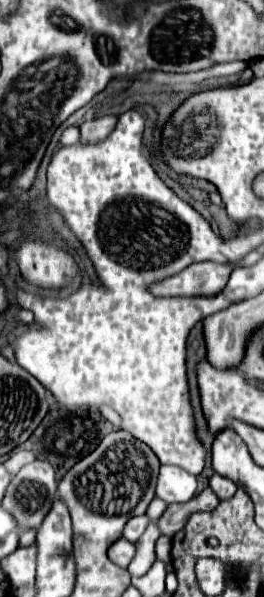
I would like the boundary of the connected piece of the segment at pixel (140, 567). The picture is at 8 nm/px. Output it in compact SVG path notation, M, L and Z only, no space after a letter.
M150 521L150 525L148 525L148 529L144 531L142 539L136 541L136 555L134 555L134 559L130 561L130 565L128 565L128 573L130 573L132 577L142 577L142 575L152 567L152 563L156 561L154 543L156 543L158 537L160 537L160 531L156 531L156 523Z

